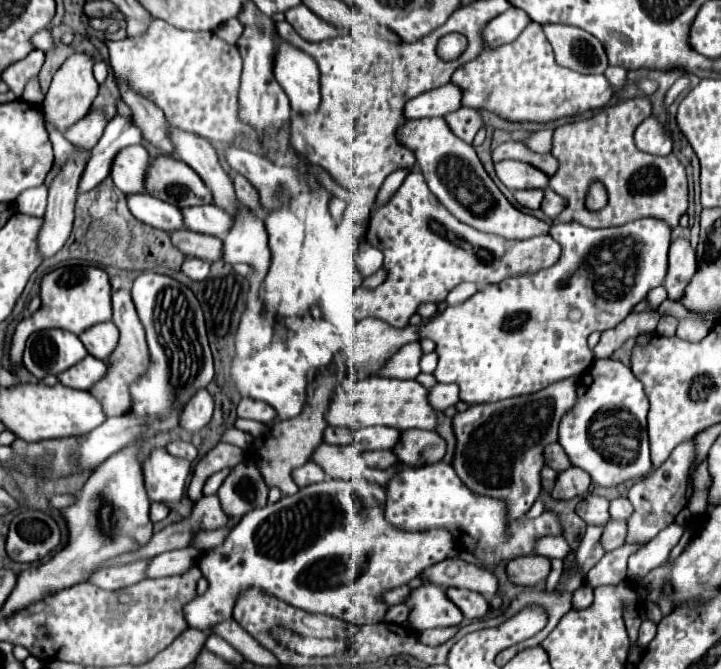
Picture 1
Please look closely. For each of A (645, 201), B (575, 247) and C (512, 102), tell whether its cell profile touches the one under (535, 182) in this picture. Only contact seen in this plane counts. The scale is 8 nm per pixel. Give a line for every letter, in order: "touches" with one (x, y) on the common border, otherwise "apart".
A: touches (529, 164)
B: apart
C: apart

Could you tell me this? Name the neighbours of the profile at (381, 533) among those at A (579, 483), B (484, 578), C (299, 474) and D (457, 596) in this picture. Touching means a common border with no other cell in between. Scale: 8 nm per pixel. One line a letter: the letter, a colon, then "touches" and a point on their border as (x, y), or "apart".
A: apart
B: touches (437, 562)
C: touches (313, 483)
D: apart

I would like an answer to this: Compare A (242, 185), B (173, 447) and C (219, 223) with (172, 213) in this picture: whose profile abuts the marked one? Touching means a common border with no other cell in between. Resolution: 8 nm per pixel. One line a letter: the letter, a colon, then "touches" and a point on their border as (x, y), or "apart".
A: apart
B: apart
C: touches (182, 217)

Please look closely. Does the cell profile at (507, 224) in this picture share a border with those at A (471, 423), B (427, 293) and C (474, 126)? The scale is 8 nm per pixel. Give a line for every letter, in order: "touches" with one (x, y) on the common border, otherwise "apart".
A: apart
B: touches (464, 222)
C: touches (455, 134)

